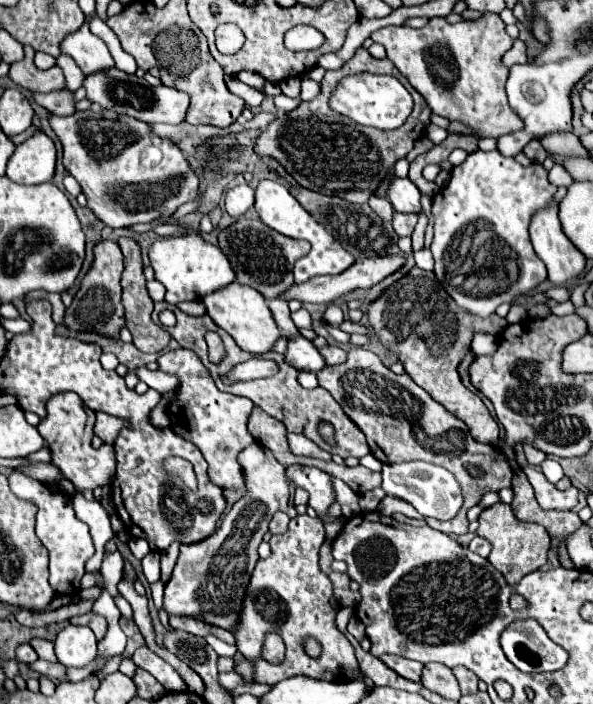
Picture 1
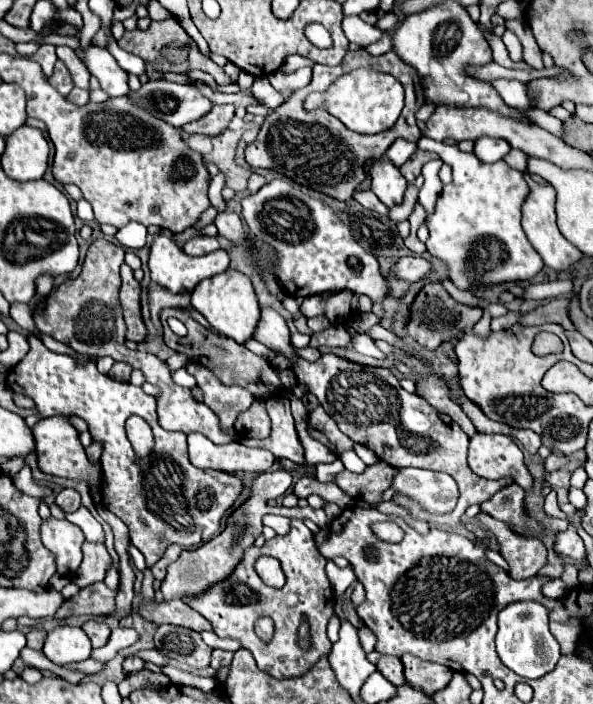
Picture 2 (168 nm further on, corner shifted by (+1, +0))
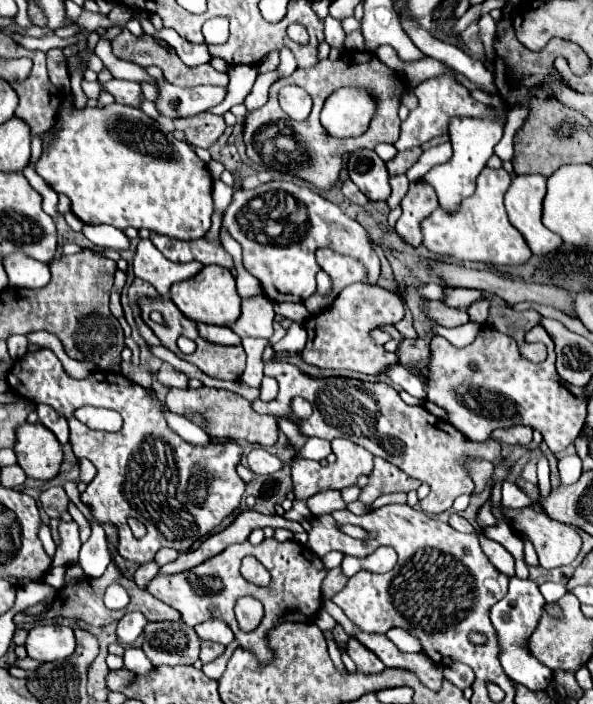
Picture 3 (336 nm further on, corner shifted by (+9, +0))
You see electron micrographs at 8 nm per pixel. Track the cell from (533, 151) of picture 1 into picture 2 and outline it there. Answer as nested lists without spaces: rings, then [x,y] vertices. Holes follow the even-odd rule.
[[[511,149],[507,155],[505,155],[505,161],[513,167],[513,169],[519,169],[519,171],[527,171],[527,161],[529,157],[523,153],[523,151],[517,151],[517,149]]]

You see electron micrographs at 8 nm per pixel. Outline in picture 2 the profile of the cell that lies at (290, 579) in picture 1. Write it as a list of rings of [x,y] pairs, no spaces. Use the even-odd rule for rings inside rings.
[[[301,519],[291,521],[291,529],[287,535],[275,535],[273,539],[265,541],[265,545],[251,547],[245,551],[243,561],[237,569],[223,581],[213,585],[205,595],[199,597],[183,597],[195,611],[205,615],[213,623],[213,631],[219,637],[237,639],[241,647],[249,649],[257,661],[257,667],[269,673],[275,679],[291,679],[305,675],[321,657],[327,657],[331,651],[331,641],[327,637],[327,623],[335,615],[335,593],[329,585],[325,573],[325,557],[317,551],[313,533]],[[261,555],[271,555],[281,561],[287,583],[281,589],[269,587],[261,581],[255,571],[255,561]],[[307,615],[311,631],[313,631],[313,647],[309,651],[301,651],[297,647],[297,629],[301,617]],[[261,617],[271,617],[275,623],[275,635],[269,643],[263,643],[255,635],[255,623]]]

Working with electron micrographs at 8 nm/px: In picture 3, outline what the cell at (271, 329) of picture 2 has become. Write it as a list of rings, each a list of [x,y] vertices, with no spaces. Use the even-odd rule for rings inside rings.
[[[263,295],[247,299],[241,303],[241,315],[237,323],[231,323],[229,329],[239,337],[263,337],[273,335],[273,303]]]

